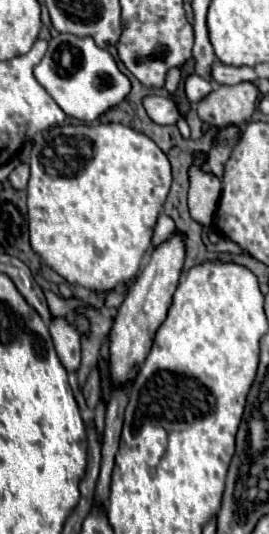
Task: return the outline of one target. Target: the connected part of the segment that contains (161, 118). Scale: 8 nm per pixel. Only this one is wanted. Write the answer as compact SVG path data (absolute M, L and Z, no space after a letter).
M147 96L143 100L143 106L145 106L149 118L161 126L163 124L177 124L177 120L181 118L177 104L165 96Z

